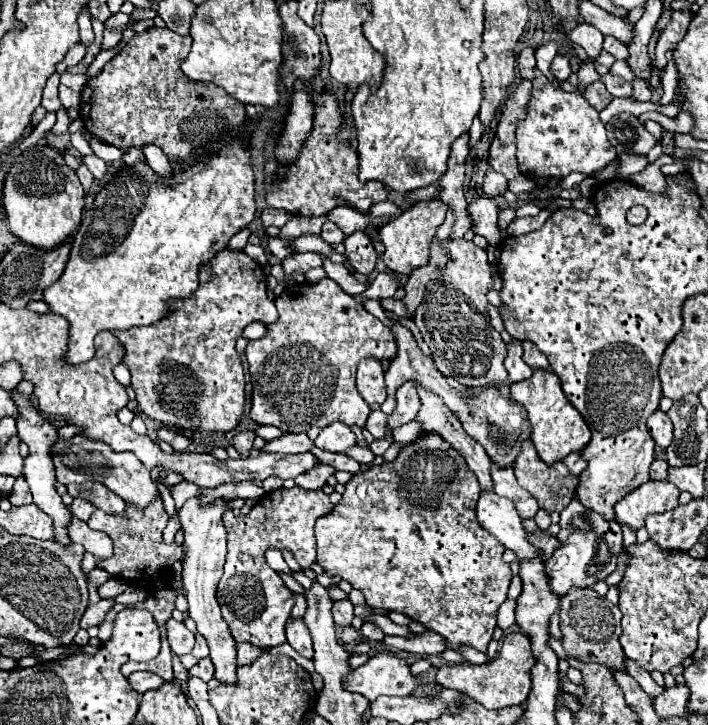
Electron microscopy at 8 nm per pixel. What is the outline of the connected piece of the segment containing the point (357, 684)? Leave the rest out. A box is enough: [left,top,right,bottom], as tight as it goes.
[345,653,419,701]

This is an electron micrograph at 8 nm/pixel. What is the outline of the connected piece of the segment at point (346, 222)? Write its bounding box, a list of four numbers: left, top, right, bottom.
[327,207,369,235]

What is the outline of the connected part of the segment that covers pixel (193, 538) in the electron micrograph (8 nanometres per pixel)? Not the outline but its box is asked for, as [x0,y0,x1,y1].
[179,497,235,683]

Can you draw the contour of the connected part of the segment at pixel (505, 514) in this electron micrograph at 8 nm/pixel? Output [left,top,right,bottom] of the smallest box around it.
[475,489,539,559]

